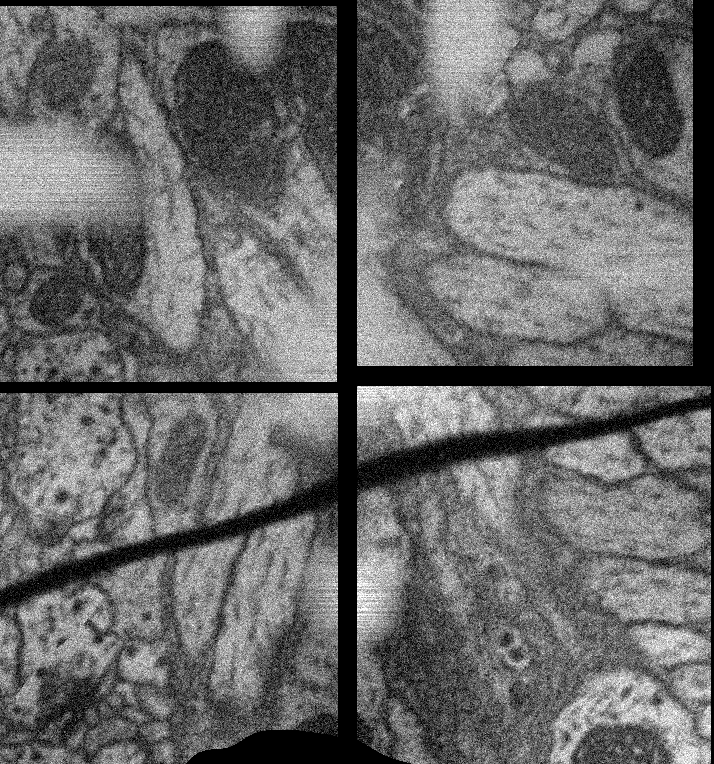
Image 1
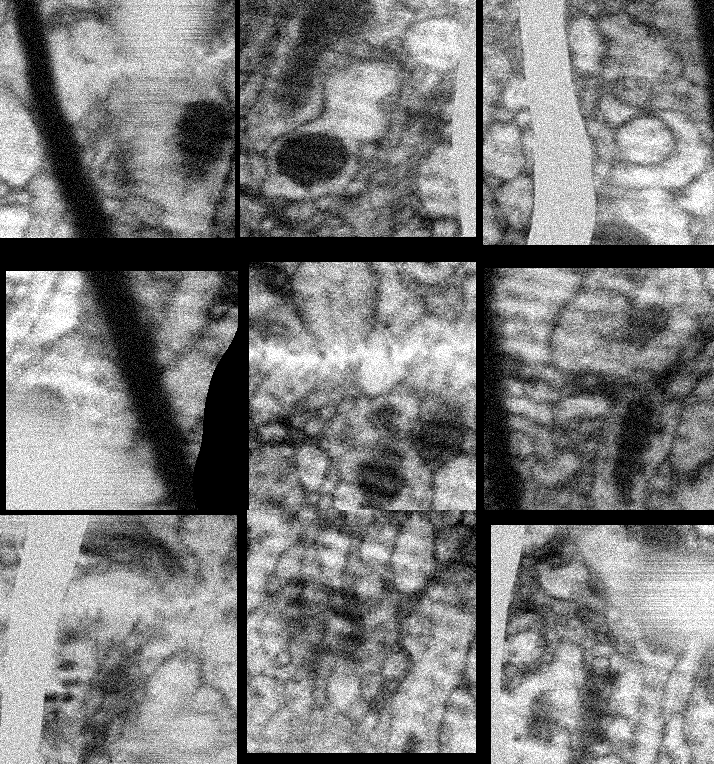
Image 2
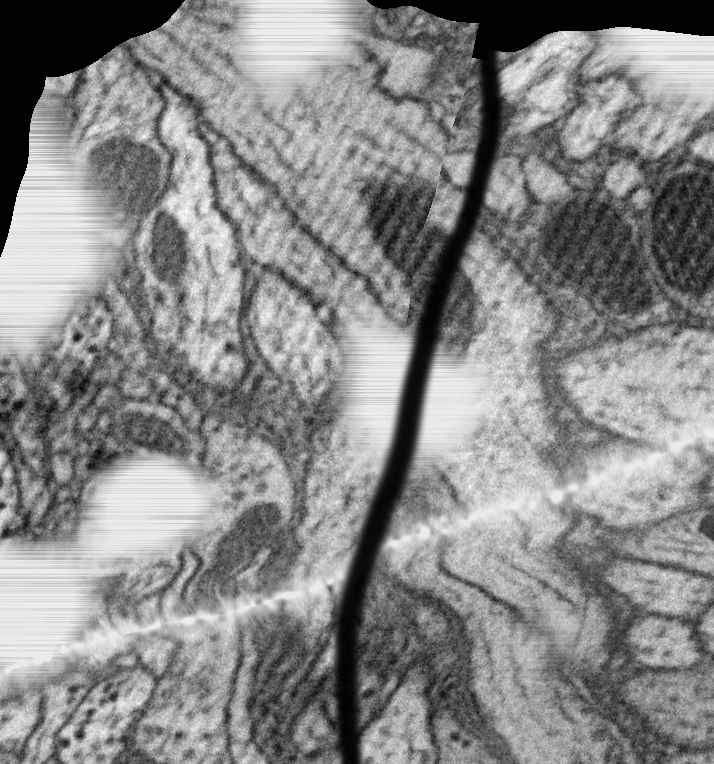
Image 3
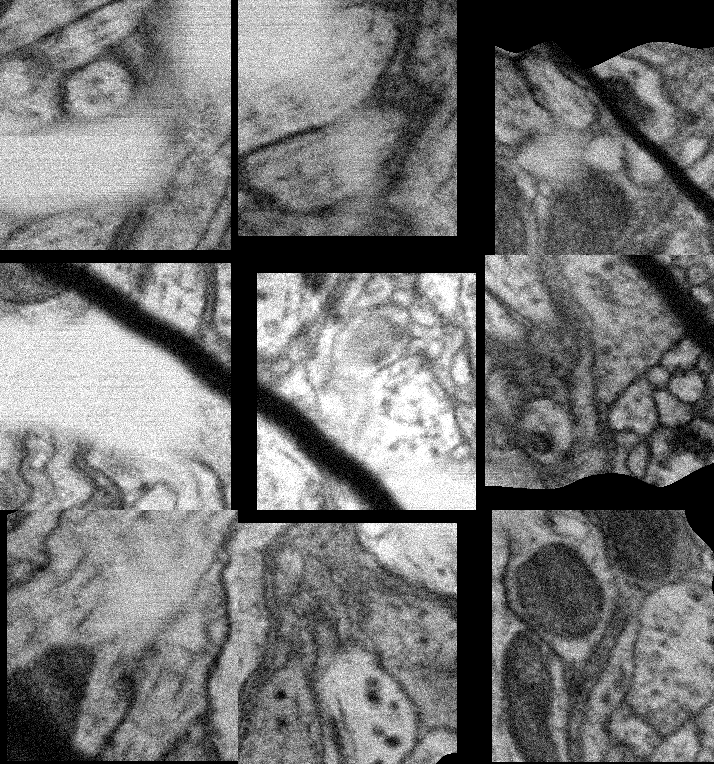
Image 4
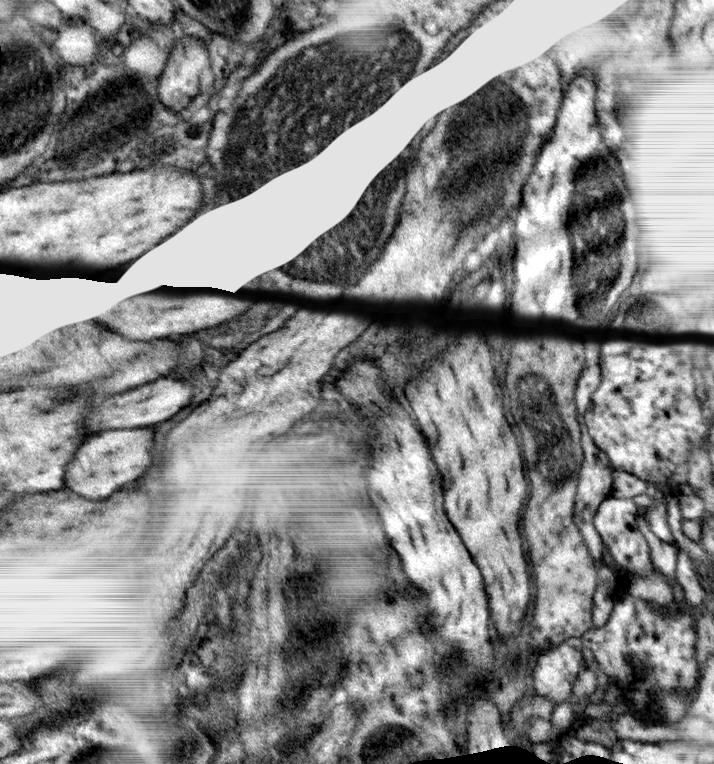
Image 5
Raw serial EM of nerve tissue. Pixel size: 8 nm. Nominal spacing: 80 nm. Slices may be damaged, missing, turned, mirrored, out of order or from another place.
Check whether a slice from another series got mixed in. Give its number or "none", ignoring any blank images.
2

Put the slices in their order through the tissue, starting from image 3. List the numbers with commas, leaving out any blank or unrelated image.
3, 4, 5, 1

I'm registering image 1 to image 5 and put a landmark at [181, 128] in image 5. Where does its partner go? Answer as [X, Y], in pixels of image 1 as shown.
[477, 130]

